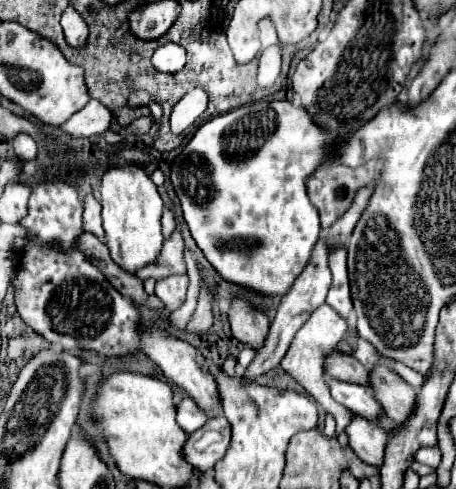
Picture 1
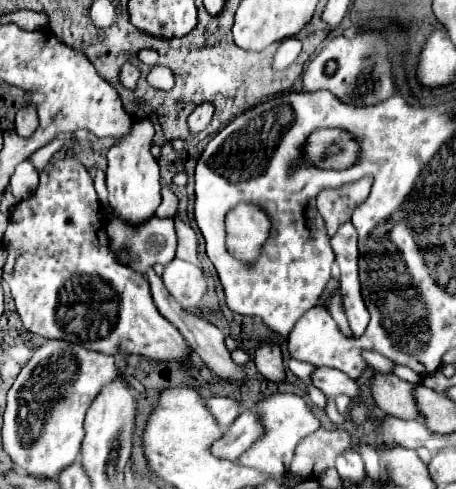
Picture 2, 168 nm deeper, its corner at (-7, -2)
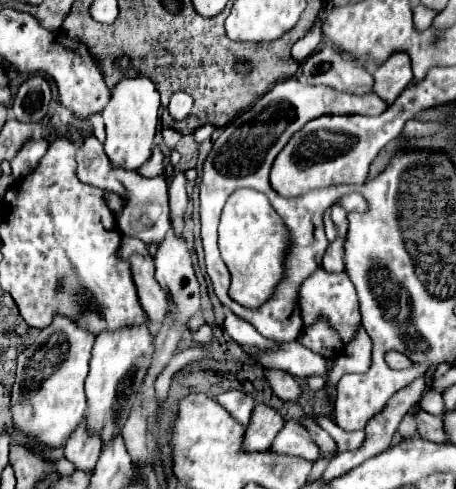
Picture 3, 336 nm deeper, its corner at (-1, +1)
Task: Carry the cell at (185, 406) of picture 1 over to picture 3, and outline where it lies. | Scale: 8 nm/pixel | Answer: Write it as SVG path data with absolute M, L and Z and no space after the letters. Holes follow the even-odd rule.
M226 391L226 393L222 393L222 395L218 397L218 403L220 403L224 409L228 409L228 413L230 413L234 419L242 421L244 425L250 423L250 415L252 415L254 405L256 405L254 399L252 399L250 395L246 395L246 393L242 393L242 391Z

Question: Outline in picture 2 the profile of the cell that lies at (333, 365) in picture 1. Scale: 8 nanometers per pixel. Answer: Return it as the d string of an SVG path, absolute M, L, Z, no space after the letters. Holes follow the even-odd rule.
M374 372L370 382L372 382L370 394L378 408L402 420L418 418L410 382L404 382L394 374L382 374L382 372Z

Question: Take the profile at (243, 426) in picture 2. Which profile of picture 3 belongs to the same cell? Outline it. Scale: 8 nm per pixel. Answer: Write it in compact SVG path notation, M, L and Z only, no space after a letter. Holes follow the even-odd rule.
M256 405L254 421L246 427L246 449L266 451L272 447L274 437L284 427L284 417L268 405Z

